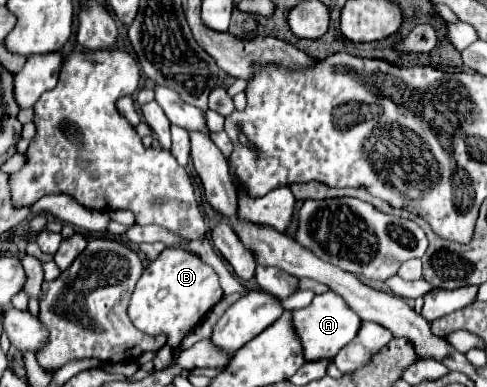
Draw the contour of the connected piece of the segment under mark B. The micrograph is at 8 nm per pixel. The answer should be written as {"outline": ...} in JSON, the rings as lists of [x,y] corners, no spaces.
{"outline":[[[167,247],[155,261],[151,261],[129,303],[129,317],[137,329],[149,335],[167,335],[167,345],[177,349],[183,337],[207,315],[207,311],[223,297],[219,275],[205,265],[199,255],[181,247]]]}

